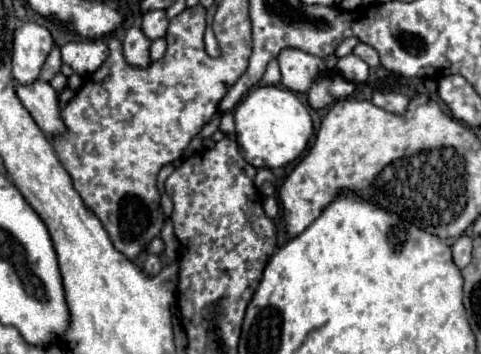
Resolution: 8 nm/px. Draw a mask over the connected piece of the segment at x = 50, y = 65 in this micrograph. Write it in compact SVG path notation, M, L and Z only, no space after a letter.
M54 46L52 52L48 54L44 66L42 66L42 72L40 72L38 80L42 80L42 82L50 82L50 80L60 72L60 66L62 66L62 60L60 60L60 48Z

